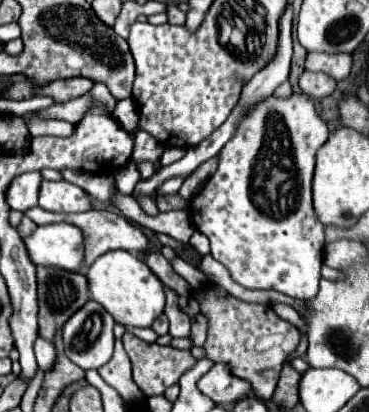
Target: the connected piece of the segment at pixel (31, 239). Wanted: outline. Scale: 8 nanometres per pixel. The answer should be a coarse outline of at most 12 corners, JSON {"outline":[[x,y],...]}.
{"outline":[[37,226],[23,242],[35,266],[75,270],[83,234]]}

